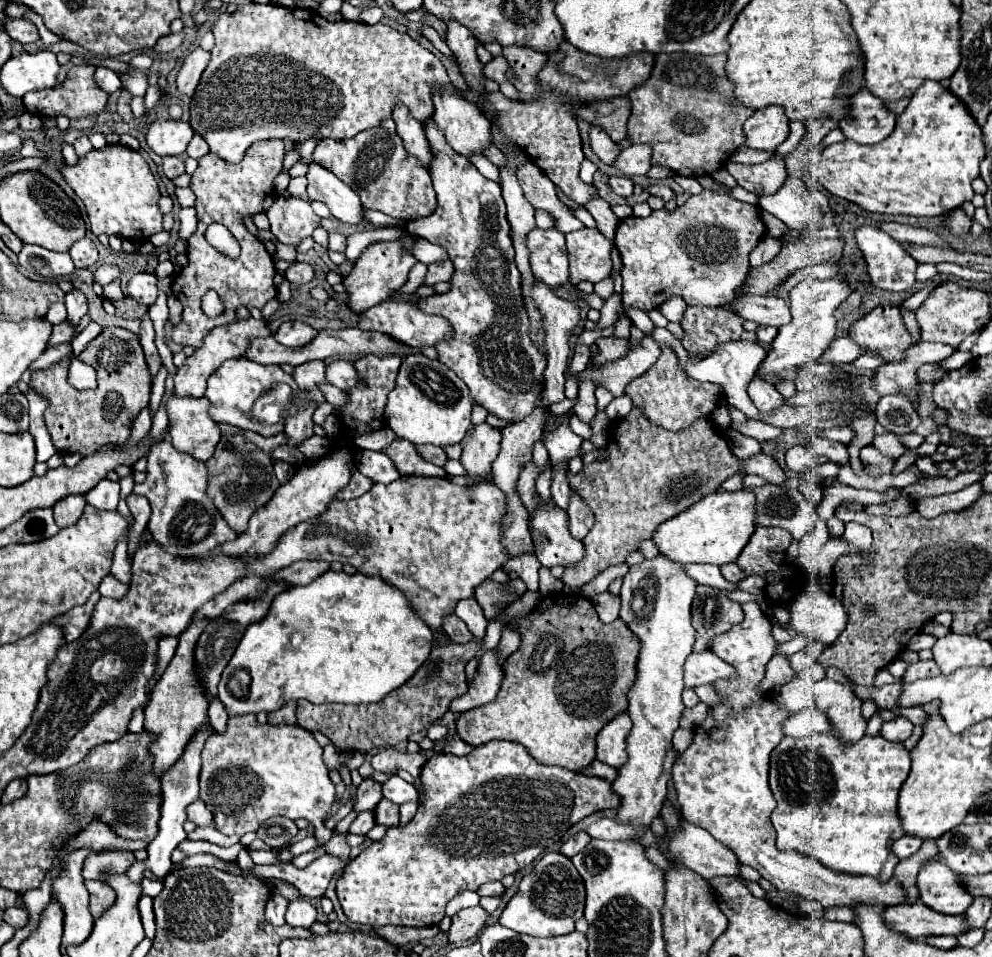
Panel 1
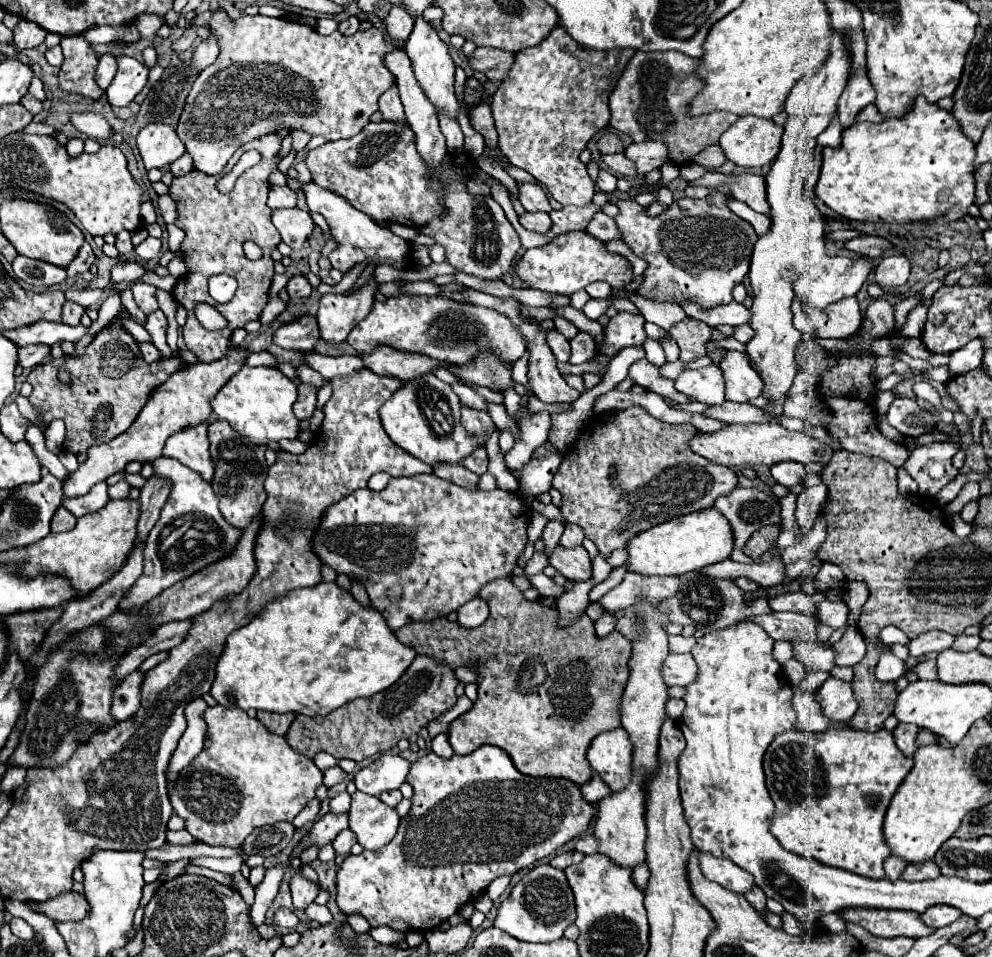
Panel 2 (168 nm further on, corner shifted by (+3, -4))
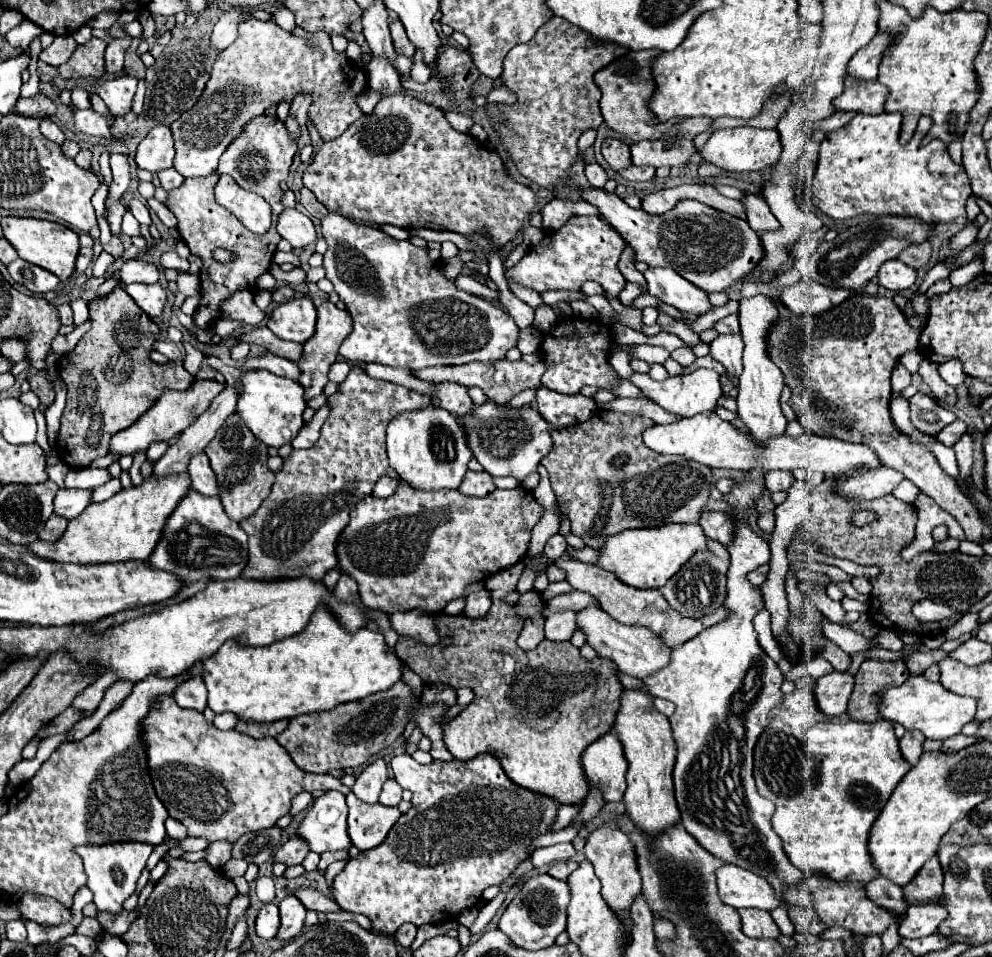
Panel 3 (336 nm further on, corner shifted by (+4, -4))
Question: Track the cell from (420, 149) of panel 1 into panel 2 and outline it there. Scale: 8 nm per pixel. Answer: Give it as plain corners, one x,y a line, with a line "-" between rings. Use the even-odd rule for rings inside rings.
391,87
391,89
387,89
387,93
381,95
379,111
383,113
383,119
387,119
387,121
401,123
401,125
407,123
407,117
405,117
405,111
403,111
397,87

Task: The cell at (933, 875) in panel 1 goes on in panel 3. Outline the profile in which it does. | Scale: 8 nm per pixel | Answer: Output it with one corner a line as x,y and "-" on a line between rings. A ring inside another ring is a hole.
910,905
906,911
906,917
900,925
900,937
926,937
936,933
938,925
946,919
946,907
944,905

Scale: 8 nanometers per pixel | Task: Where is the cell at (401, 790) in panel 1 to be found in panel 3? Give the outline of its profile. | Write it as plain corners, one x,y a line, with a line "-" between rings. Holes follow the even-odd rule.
388,779
388,781
384,783
384,787
382,787
380,803
382,803
382,805
396,807
400,801
402,801
402,787
400,787
394,779

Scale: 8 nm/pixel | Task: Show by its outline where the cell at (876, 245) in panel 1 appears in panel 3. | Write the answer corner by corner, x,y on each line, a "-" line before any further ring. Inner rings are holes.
886,261
878,271
878,283
890,291
904,291
916,281
916,269
906,267
902,261

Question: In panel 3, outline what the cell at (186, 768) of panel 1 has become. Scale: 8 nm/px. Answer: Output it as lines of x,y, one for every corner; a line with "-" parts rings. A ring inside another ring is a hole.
192,675
176,687
172,697
176,699
176,703
180,707
204,711
204,707
206,707
206,685
200,679
200,675

